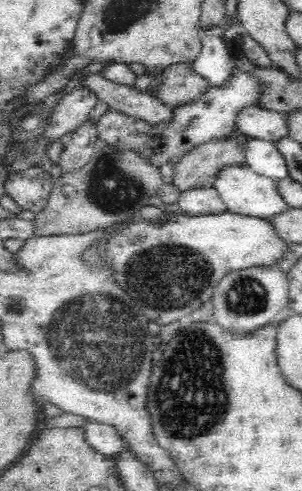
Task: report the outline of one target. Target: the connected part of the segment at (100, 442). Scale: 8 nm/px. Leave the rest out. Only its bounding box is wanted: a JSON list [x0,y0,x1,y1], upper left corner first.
[83,421,133,459]

